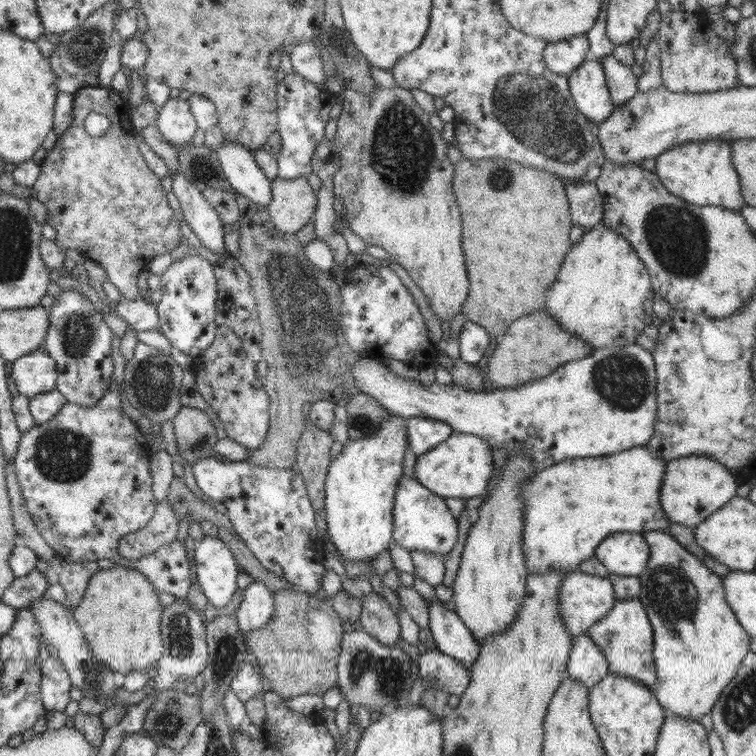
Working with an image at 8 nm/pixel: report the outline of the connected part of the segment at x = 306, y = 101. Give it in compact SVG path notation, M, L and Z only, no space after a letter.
M296 72L288 73L278 81L277 88L277 133L281 137L282 148L275 156L278 177L299 179L313 172L312 156L318 143L325 138L326 124L331 120L329 113L337 103L336 96L326 88L314 84Z

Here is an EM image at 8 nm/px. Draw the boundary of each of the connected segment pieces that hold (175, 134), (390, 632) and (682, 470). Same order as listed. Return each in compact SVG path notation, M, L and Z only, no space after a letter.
M185 95L180 98L170 98L164 107L158 108L155 126L168 142L182 148L190 144L199 130L194 115L190 113L190 103Z
M372 592L363 599L359 619L363 630L372 639L386 648L398 647L401 640L398 617L380 594Z
M684 456L667 461L659 501L672 523L695 527L736 496L741 483L721 462L713 458Z

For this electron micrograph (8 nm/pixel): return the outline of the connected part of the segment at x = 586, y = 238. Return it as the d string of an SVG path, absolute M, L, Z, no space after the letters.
M600 222L596 228L586 229L582 238L576 244L571 245L571 249L561 262L556 282L546 292L546 300L542 309L562 328L585 340L594 352L601 348L636 343L637 336L647 326L652 325L655 295L647 268L630 243L619 232Z

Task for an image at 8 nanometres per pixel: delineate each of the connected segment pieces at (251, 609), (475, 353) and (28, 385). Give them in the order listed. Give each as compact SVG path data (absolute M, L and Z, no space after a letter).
M254 582L252 585L246 587L242 603L238 608L234 609L234 617L238 624L238 629L242 632L252 632L258 628L264 628L266 622L269 622L270 617L274 614L273 593L260 582Z
M466 318L458 337L460 341L460 359L476 365L486 354L492 336L479 324Z
M41 348L30 351L13 362L11 386L28 398L55 389L55 360Z

